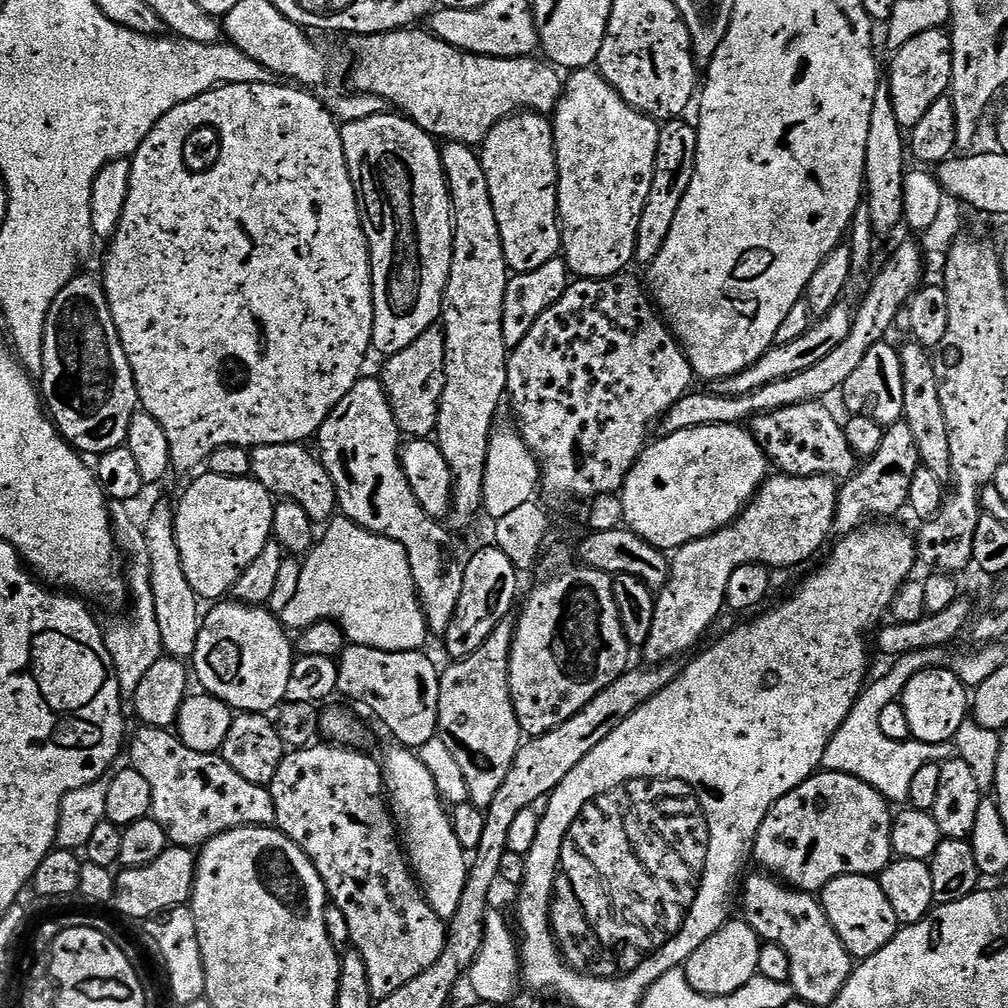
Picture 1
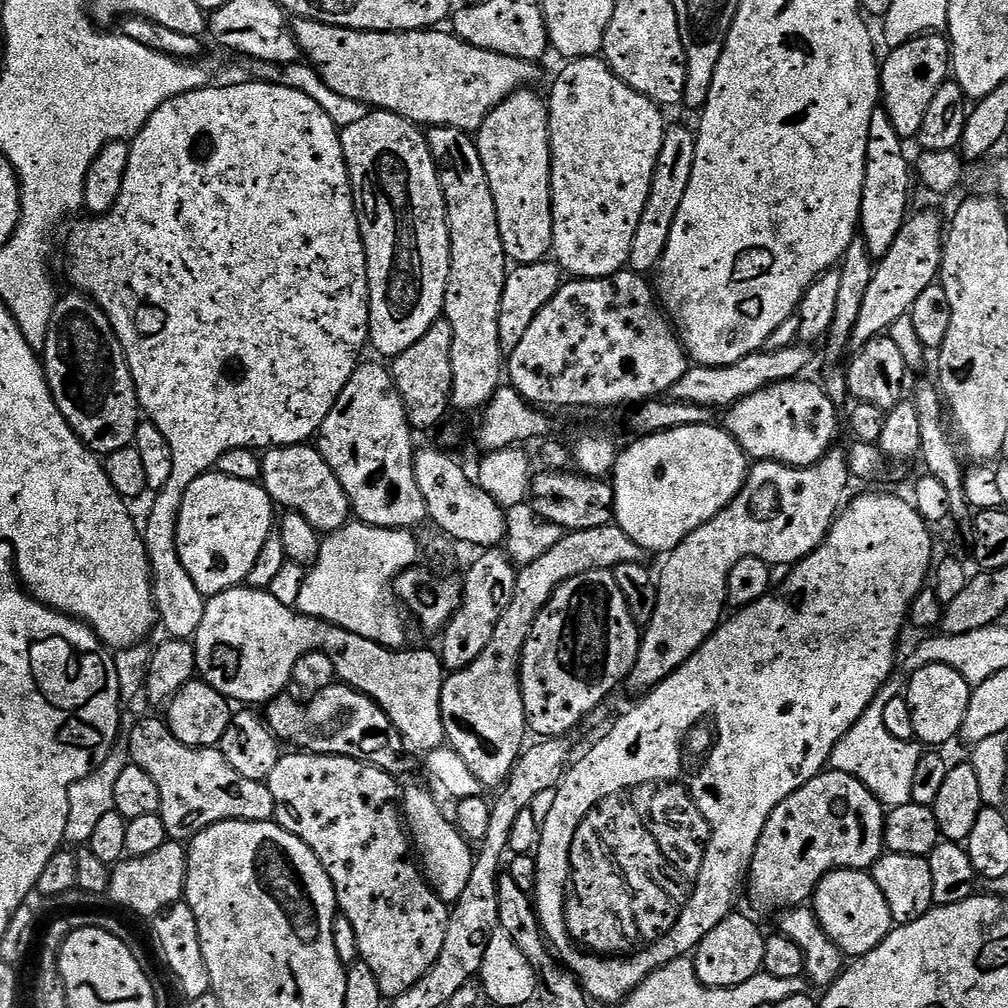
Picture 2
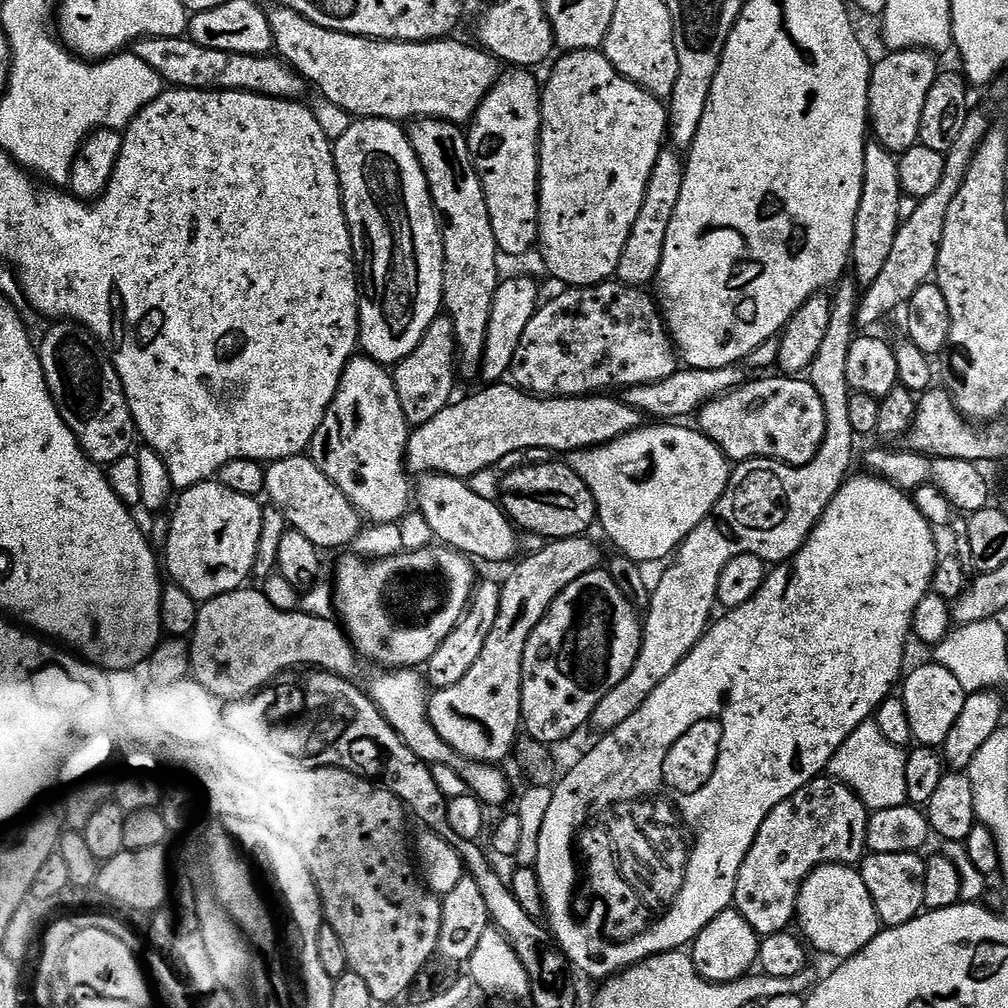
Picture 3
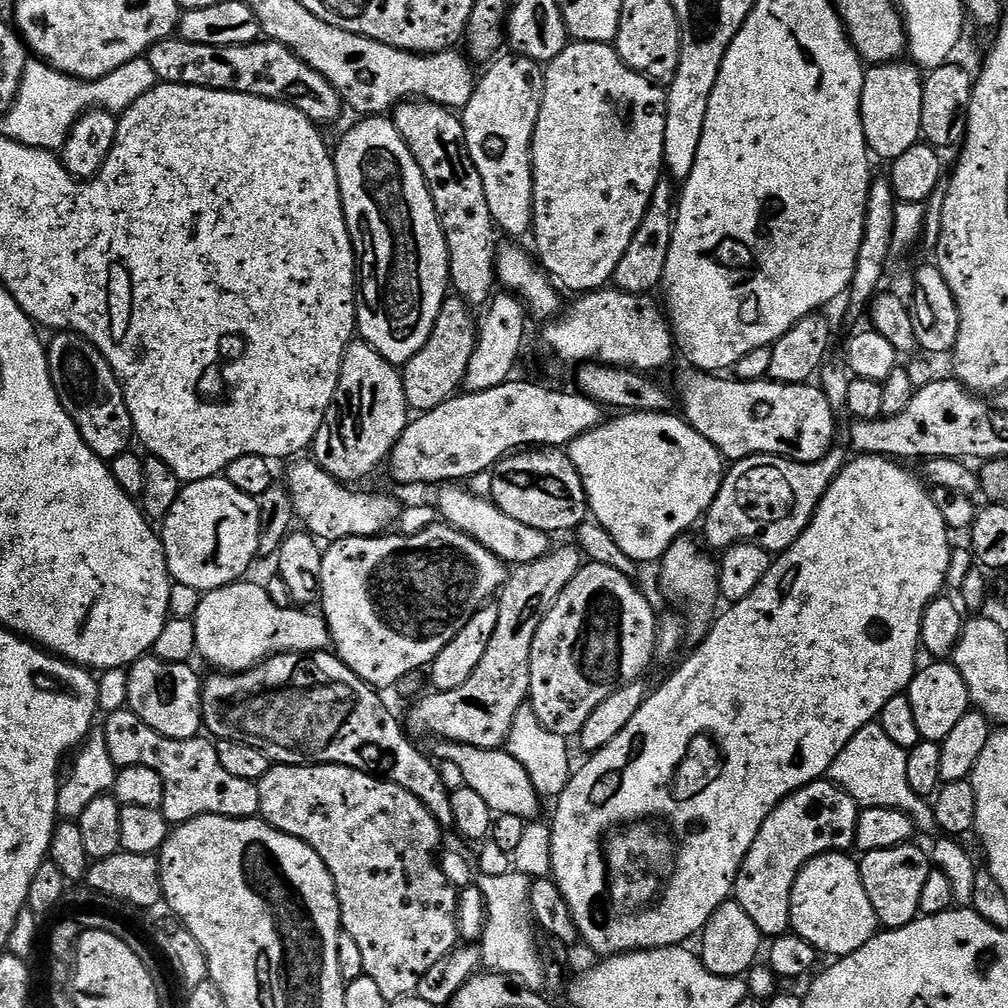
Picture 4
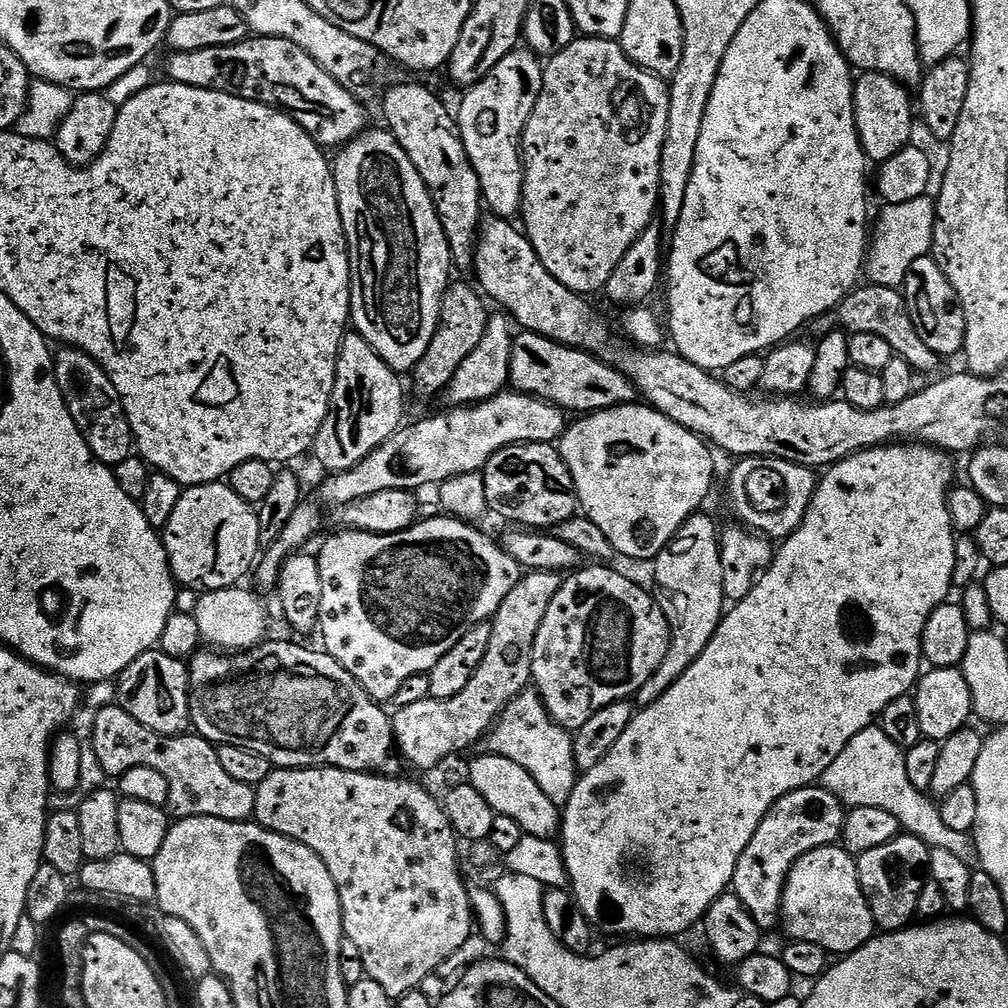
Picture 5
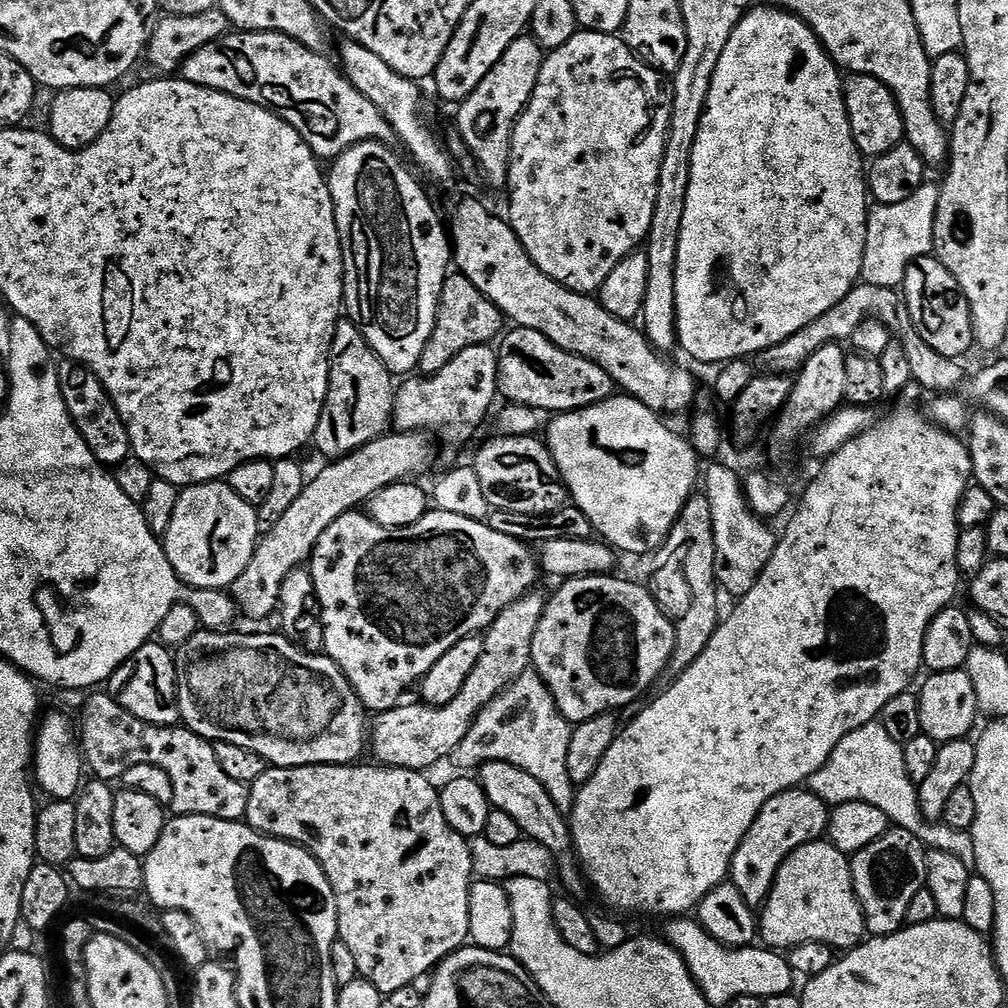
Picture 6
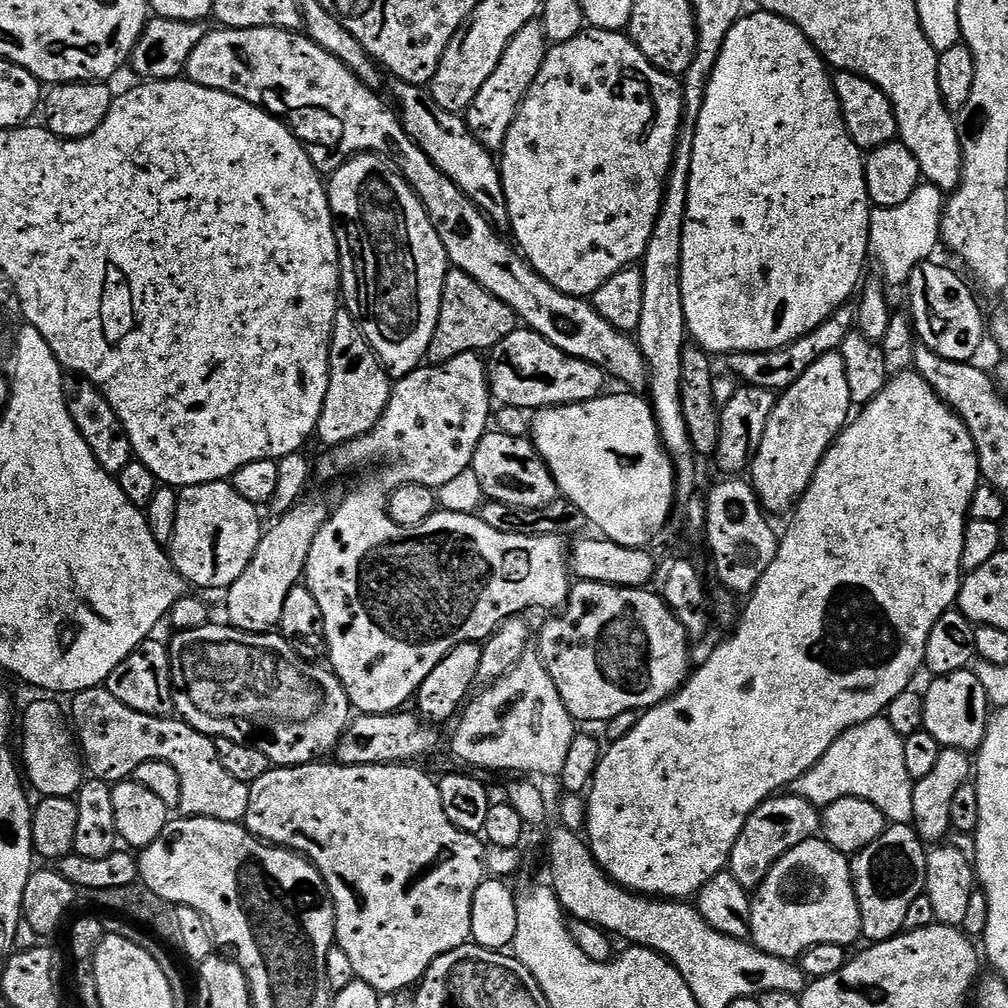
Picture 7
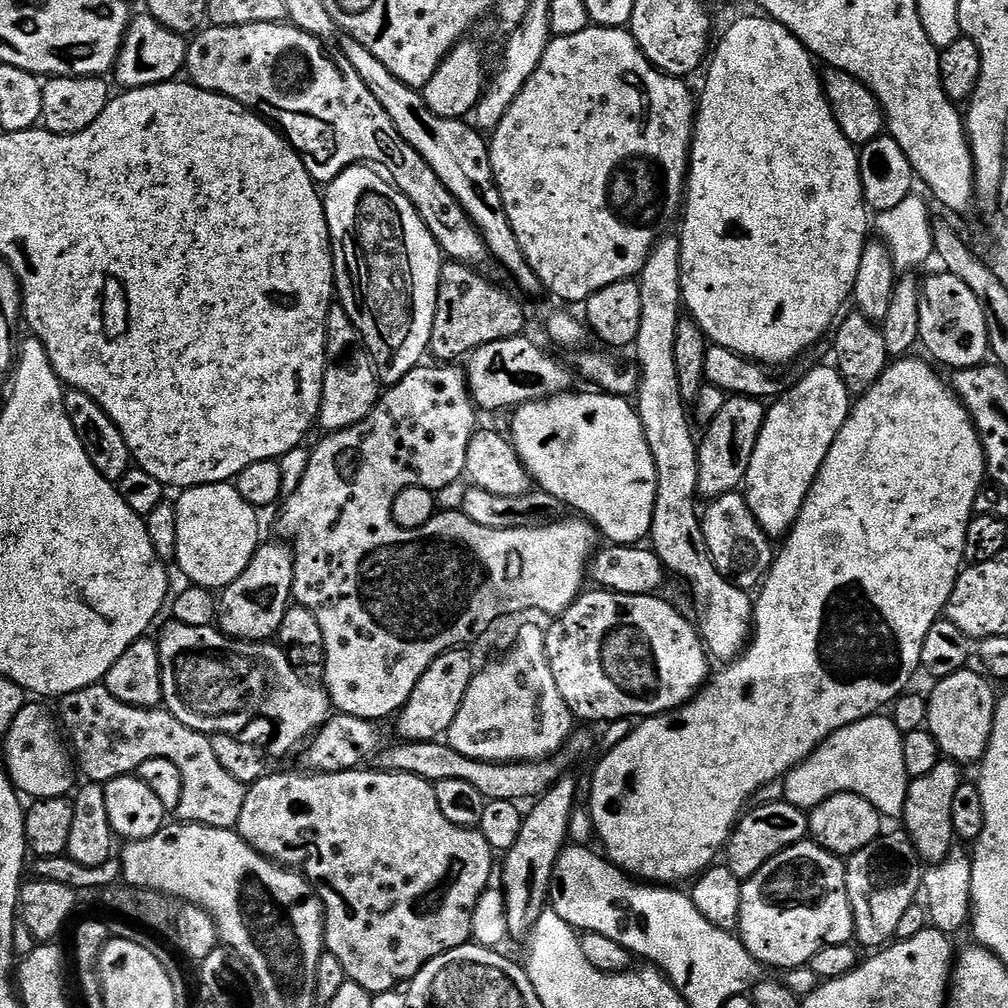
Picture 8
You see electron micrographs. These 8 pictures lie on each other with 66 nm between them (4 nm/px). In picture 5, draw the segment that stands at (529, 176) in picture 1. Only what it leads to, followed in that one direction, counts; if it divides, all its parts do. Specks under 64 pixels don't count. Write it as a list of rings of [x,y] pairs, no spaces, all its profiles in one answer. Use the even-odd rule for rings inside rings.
[[[520,46],[506,54],[506,58],[502,58],[502,62],[490,70],[490,74],[483,76],[473,88],[463,93],[464,101],[458,111],[460,137],[478,174],[480,195],[491,215],[505,218],[520,216],[524,185],[520,139],[534,110],[534,102],[538,102],[538,94],[542,94],[543,77],[541,57],[527,47]]]

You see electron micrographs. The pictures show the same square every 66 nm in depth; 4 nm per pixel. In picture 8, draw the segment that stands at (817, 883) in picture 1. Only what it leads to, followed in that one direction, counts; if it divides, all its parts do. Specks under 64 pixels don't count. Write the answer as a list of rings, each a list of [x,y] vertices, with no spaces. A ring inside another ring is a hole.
[[[783,802],[761,803],[758,808],[745,811],[732,830],[732,837],[726,845],[726,866],[740,881],[750,879],[774,854],[801,843],[809,835],[809,813]]]

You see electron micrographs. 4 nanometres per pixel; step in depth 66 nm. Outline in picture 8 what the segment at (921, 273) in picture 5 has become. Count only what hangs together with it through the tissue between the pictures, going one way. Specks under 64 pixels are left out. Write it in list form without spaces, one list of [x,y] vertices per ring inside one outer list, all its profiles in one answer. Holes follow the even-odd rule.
[[[945,270],[938,272],[937,276],[923,277],[919,285],[919,343],[937,365],[945,364],[948,370],[981,367],[990,356],[986,314],[982,312],[982,305],[961,278]]]

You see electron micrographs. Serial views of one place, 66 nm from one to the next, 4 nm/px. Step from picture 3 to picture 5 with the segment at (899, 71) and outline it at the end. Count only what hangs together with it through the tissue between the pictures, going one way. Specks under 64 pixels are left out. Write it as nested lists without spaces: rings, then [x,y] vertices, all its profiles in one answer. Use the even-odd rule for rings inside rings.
[[[860,72],[855,77],[852,85],[852,97],[854,98],[854,122],[858,130],[858,138],[860,145],[864,151],[864,155],[868,157],[873,165],[879,166],[886,163],[890,158],[894,158],[894,154],[898,154],[898,150],[909,147],[913,143],[912,140],[912,116],[914,120],[914,100],[908,97],[909,89],[905,85],[900,84],[894,78],[890,78],[886,74],[878,74],[877,72]]]

